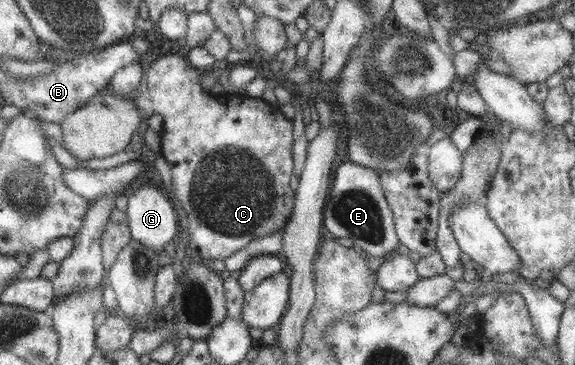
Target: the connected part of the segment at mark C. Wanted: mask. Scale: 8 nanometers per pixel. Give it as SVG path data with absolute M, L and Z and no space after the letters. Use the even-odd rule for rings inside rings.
M184 51L176 53L161 53L159 57L151 64L145 77L145 86L134 95L134 100L143 112L143 120L146 123L153 114L161 114L164 117L165 128L164 138L162 139L162 154L169 162L173 172L173 183L177 197L181 200L191 222L189 230L191 232L191 253L203 256L204 260L227 260L235 254L239 254L243 248L247 248L253 240L277 233L285 228L294 216L296 204L298 201L298 191L291 188L291 180L295 176L295 122L287 118L281 111L281 106L275 103L269 103L263 97L251 97L247 94L235 92L232 95L221 90L207 92L201 85L201 74L204 70L193 66L189 60L185 60Z

